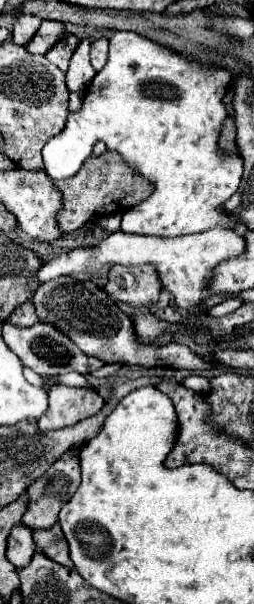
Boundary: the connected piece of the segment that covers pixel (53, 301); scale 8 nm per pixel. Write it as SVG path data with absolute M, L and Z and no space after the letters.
M71 276L47 280L45 284L41 284L41 288L37 288L33 302L37 308L39 320L53 324L57 330L69 336L87 356L95 356L105 362L123 362L123 364L143 366L143 368L157 368L157 366L175 368L175 370L213 368L211 362L199 358L195 352L191 352L189 346L179 342L171 342L161 348L155 348L151 344L141 346L129 316L121 312L119 306L99 286L95 286L89 280L75 280Z

